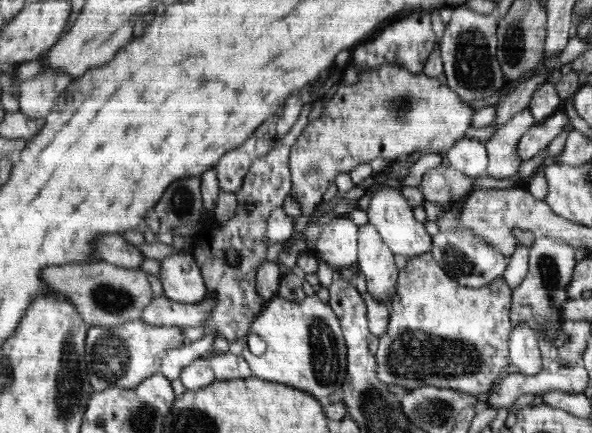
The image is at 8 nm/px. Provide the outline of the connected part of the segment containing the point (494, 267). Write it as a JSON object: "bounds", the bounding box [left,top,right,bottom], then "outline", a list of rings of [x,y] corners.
{"bounds":[432,230,508,288],"outline":[[[463,230],[439,232],[432,237],[432,256],[451,279],[457,284],[480,288],[500,278],[508,264],[508,258],[499,250],[495,251],[481,236]]]}

